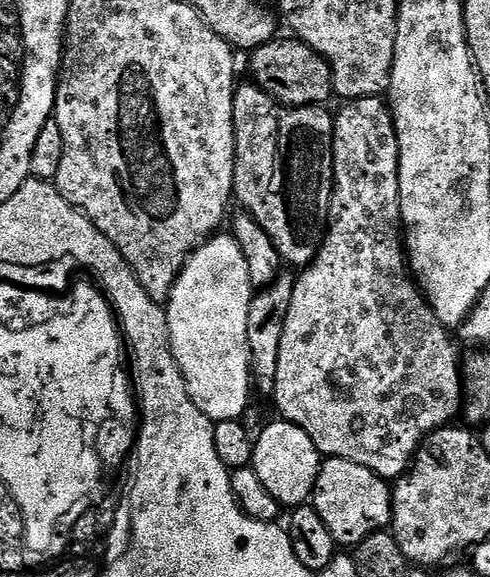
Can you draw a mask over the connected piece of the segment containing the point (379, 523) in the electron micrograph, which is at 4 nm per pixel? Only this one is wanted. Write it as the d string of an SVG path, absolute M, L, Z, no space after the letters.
M327 458L319 465L313 507L321 514L321 522L329 526L336 545L354 546L369 538L369 534L390 529L392 491L392 485L373 474L373 470L365 470L365 466L345 458Z

